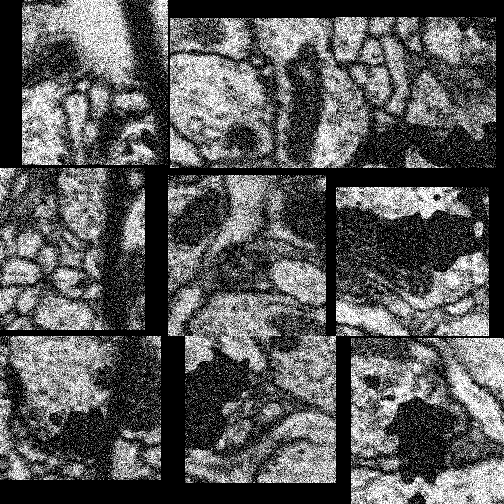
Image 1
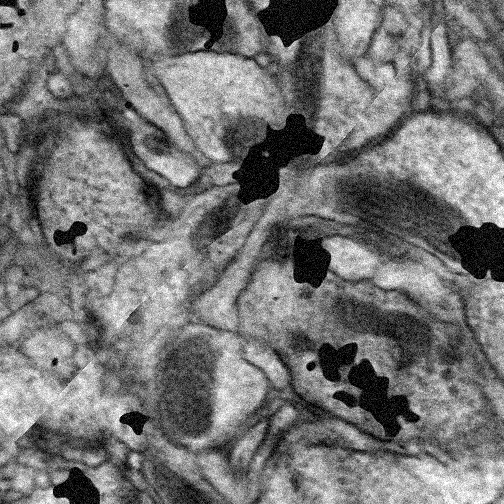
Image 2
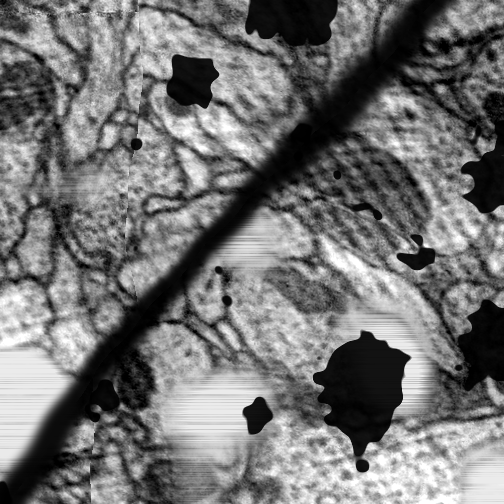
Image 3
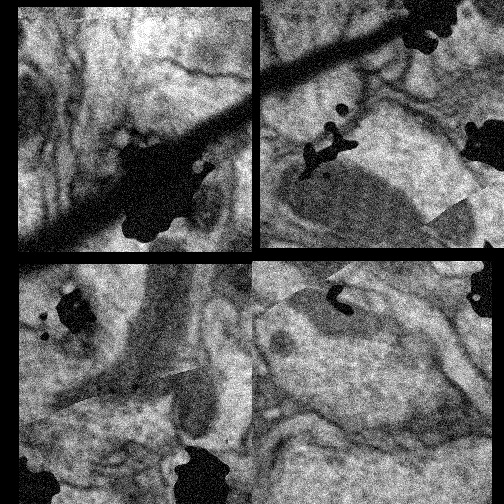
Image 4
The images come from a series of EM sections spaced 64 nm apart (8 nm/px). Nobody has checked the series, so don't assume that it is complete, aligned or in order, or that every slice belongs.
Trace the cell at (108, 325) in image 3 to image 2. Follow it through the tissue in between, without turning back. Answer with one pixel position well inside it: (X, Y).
(45, 311)

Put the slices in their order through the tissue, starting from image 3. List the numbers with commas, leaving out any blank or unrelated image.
3, 4, 1, 2

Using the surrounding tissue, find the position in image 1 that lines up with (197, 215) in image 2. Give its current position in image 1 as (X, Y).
(181, 205)

